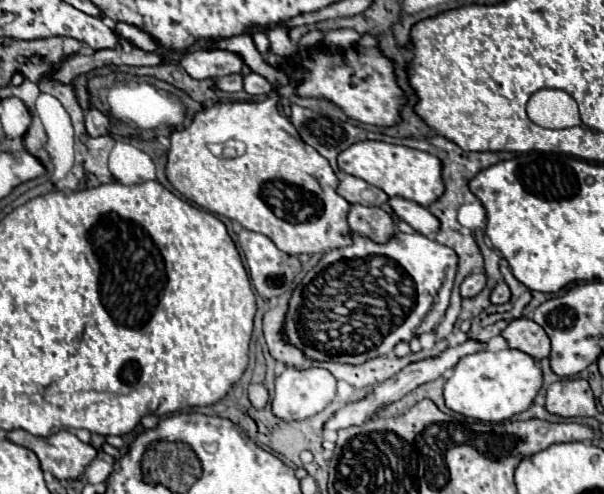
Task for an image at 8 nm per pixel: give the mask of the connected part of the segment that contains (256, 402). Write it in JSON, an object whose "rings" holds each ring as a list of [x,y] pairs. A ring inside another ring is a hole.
{"rings":[[[249,385],[249,399],[255,409],[263,409],[269,401],[269,393],[267,393],[265,385]]]}

